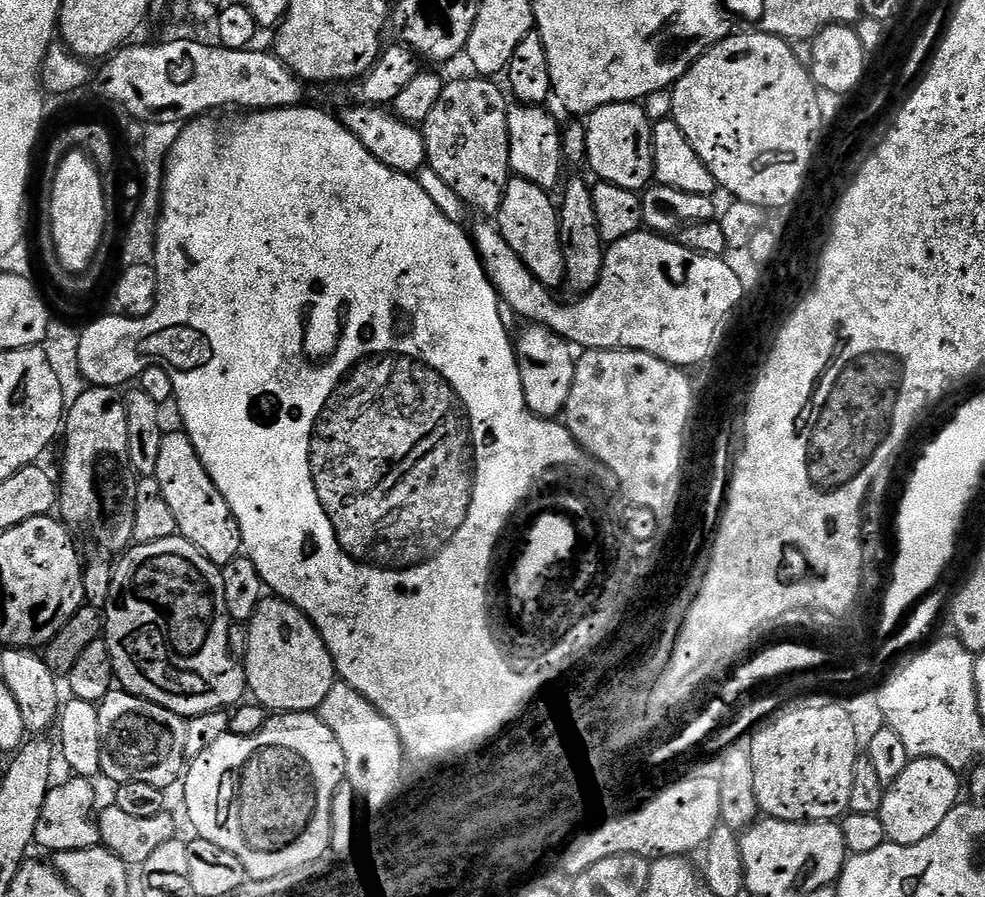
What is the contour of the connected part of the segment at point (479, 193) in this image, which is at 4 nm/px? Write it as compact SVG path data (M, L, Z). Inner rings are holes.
M475 78L476 80L448 80L434 110L422 121L424 145L426 146L427 167L461 200L469 204L476 212L485 212L485 217L492 218L499 213L506 186L513 175L510 166L510 134L508 133L509 97L505 89L496 85L492 78Z

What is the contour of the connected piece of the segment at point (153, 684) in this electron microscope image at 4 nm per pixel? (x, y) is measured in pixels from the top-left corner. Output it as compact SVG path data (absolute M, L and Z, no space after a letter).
M177 534L162 542L137 544L115 561L110 598L102 611L102 638L108 644L115 679L133 697L191 718L239 705L246 696L241 661L228 653L228 611L221 568Z

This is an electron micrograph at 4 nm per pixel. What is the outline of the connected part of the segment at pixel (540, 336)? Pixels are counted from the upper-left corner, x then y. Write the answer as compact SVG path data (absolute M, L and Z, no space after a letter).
M539 326L525 327L520 340L515 341L516 361L520 367L520 381L526 398L526 406L535 416L556 418L563 413L570 398L570 390L576 373L576 360L573 349L567 340Z

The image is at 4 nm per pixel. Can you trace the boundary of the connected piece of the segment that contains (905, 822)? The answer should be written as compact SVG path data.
M934 758L909 759L906 770L898 774L893 784L887 785L884 793L878 815L885 837L891 843L902 846L914 846L914 842L930 838L930 834L938 830L938 825L945 820L946 814L950 814L950 810L961 799L960 779L957 772L946 766L946 762L938 762Z

